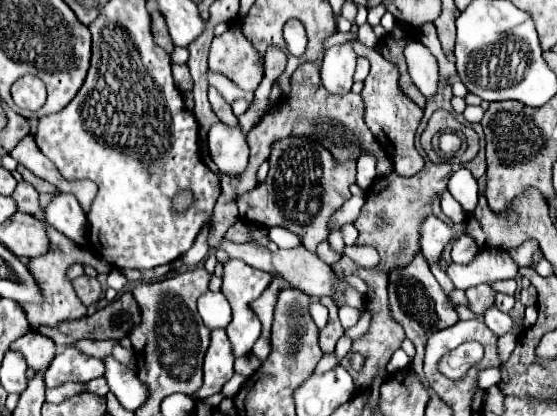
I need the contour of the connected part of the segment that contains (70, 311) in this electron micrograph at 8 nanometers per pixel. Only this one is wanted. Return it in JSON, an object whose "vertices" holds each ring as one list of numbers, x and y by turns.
{"vertices":[[47,225,47,233,51,237,51,249,47,255,43,257,35,257,27,263,31,275,35,277,41,293,43,293,43,301,41,305,23,305,23,311,27,315,27,321,31,323,31,327,41,327,41,325,59,325,61,321,73,321,73,319,83,319,87,315,87,307,79,301,77,293,71,287,71,281,67,279,67,269,75,263,79,265,91,265,95,269,99,269,99,273,109,273,113,267,109,265,109,261,103,261,103,257,99,257,99,253,89,251,85,247,79,247,75,241,67,239,63,233,55,231,51,225]]}

